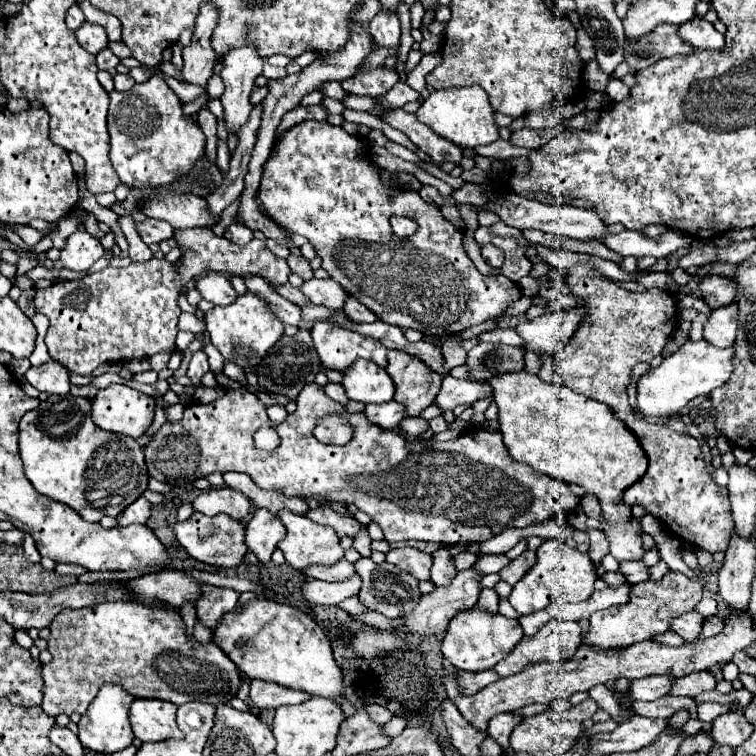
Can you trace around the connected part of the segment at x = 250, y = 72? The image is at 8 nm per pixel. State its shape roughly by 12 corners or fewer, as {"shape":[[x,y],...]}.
{"shape":[[253,45],[229,51],[221,71],[225,127],[239,133],[253,111],[263,59]]}

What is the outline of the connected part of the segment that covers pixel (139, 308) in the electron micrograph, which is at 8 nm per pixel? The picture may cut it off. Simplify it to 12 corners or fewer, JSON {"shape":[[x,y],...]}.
{"shape":[[174,230],[149,259],[37,289],[73,373],[175,351],[181,287],[209,271],[283,285],[259,239]]}

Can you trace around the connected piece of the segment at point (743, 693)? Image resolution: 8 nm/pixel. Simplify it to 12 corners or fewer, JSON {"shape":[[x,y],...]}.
{"shape":[[747,689],[731,691],[723,695],[719,691],[697,695],[701,701],[719,701],[719,703],[739,703],[747,707],[753,695]]}

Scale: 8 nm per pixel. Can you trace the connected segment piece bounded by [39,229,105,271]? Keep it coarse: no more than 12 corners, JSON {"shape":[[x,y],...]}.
{"shape":[[77,229],[50,270],[87,271],[103,257],[101,241]]}

